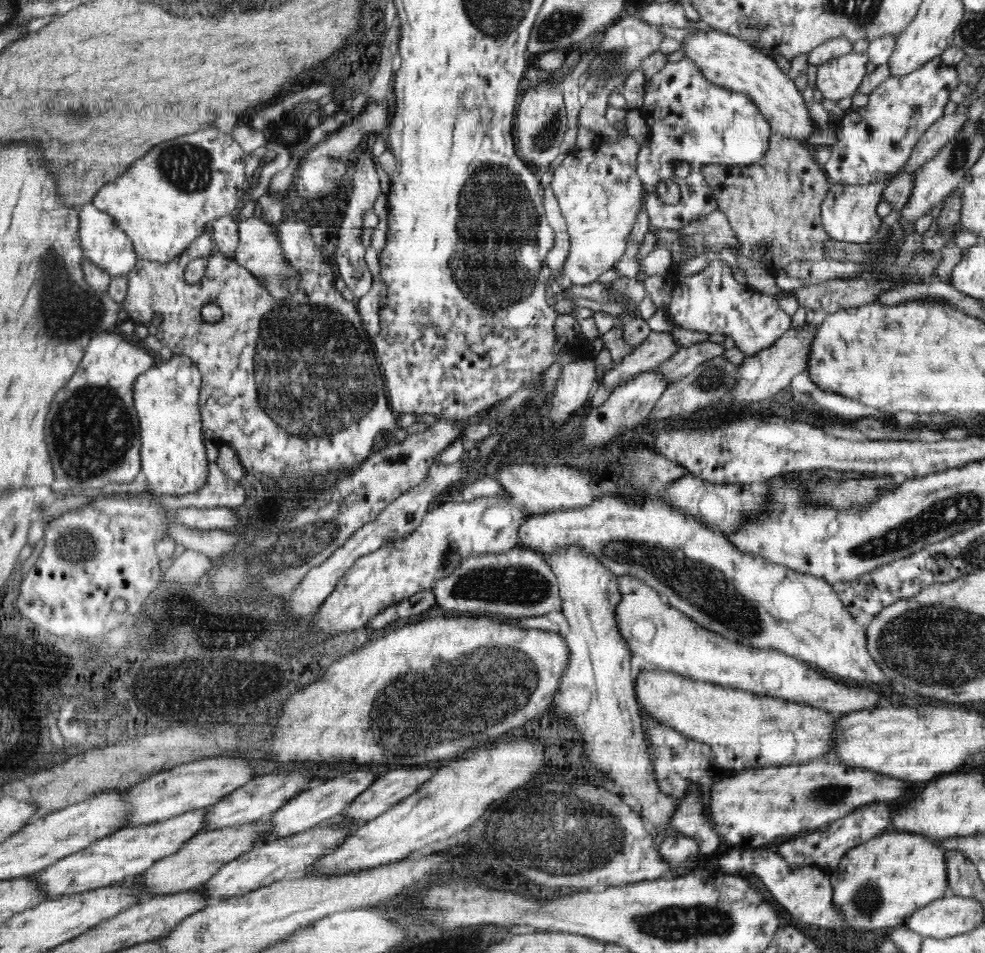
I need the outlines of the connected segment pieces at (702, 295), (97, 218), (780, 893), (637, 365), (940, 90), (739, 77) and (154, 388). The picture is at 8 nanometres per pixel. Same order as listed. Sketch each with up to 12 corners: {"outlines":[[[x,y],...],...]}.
{"outlines":[[[731,261],[664,275],[678,328],[730,336],[746,356],[791,317],[740,284]],[[93,203],[79,210],[84,258],[112,277],[139,259],[128,235]],[[770,848],[730,850],[722,872],[760,878],[792,917],[845,926],[828,873]],[[652,331],[607,368],[602,383],[620,388],[679,350],[672,333]],[[935,56],[842,116],[832,184],[898,174],[959,84]],[[720,30],[688,34],[688,60],[744,93],[772,133],[818,132],[774,58]],[[173,354],[136,378],[141,471],[164,496],[202,488],[201,373]]]}

